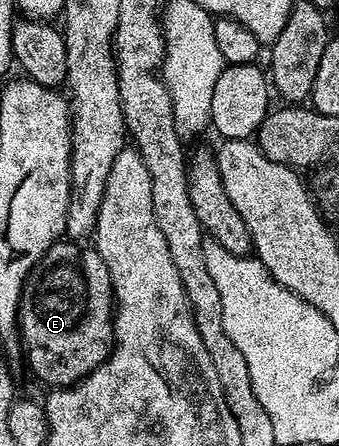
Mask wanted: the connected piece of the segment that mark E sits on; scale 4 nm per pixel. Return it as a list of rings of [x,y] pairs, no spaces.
[[[57,241],[52,244],[52,250],[46,252],[38,262],[36,268],[28,274],[22,289],[20,298],[20,321],[18,324],[18,334],[22,344],[22,355],[28,358],[28,367],[44,383],[49,383],[49,388],[70,387],[80,379],[85,379],[93,369],[107,361],[108,356],[112,354],[112,316],[114,314],[114,300],[112,297],[112,282],[110,273],[102,261],[102,257],[91,246],[85,245],[80,241]]]

